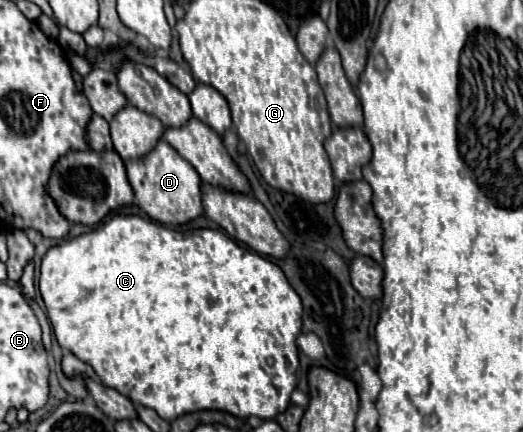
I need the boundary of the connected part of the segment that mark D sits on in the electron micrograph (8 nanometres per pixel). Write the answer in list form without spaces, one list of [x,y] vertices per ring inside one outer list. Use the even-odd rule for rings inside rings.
[[[158,141],[156,147],[148,151],[144,157],[126,161],[124,165],[128,181],[134,189],[134,201],[150,219],[164,225],[178,225],[188,223],[190,219],[202,215],[202,201],[200,201],[202,179],[194,171],[194,167],[188,161],[184,161],[178,155],[178,151],[166,141]]]

